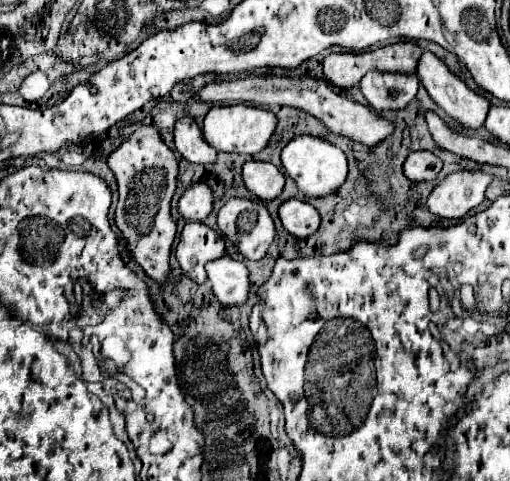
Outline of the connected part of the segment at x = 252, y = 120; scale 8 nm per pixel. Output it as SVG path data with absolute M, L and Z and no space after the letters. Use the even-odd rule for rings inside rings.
M232 104L232 106L212 106L204 118L204 138L218 152L240 152L256 154L268 146L270 136L274 134L278 116L272 110L262 110L250 104Z

